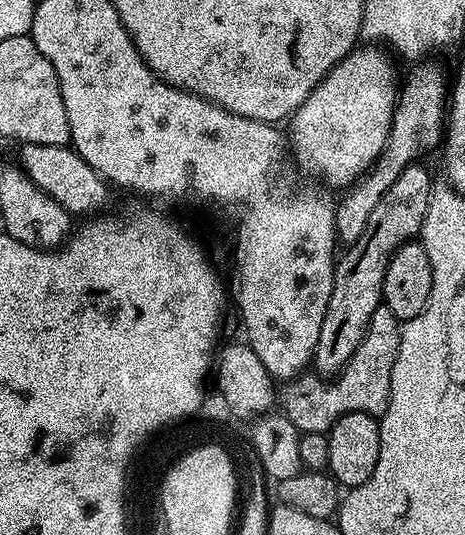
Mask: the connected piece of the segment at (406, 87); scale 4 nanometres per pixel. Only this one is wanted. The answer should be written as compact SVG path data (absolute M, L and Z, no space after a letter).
M422 61L410 71L406 83L401 84L398 102L394 109L390 136L370 170L365 171L354 183L345 188L343 199L337 200L334 208L334 234L337 242L349 245L364 233L364 225L368 225L368 217L372 217L372 209L376 209L380 197L388 193L388 188L404 169L421 160L434 146L437 148L444 137L444 128L448 123L448 79L442 76L440 68L434 61Z

